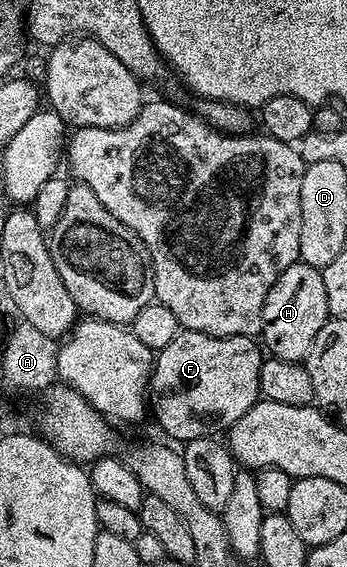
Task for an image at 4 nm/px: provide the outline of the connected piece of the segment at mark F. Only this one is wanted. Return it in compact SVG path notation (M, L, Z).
M179 329L176 340L168 348L157 351L154 370L150 374L148 402L152 407L152 418L170 439L185 444L197 438L217 435L217 430L229 431L230 427L252 408L260 398L260 368L264 361L264 350L254 338L228 336L217 338L204 332Z

